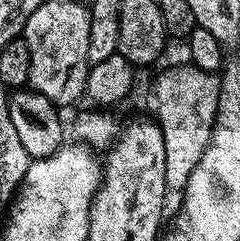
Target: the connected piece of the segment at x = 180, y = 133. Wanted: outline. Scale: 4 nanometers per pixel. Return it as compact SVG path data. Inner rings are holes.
M192 63L165 69L153 85L153 113L163 133L165 152L166 190L184 190L195 163L203 159L203 151L209 146L213 134L213 121L217 118L217 100L221 82L218 74L197 69Z

